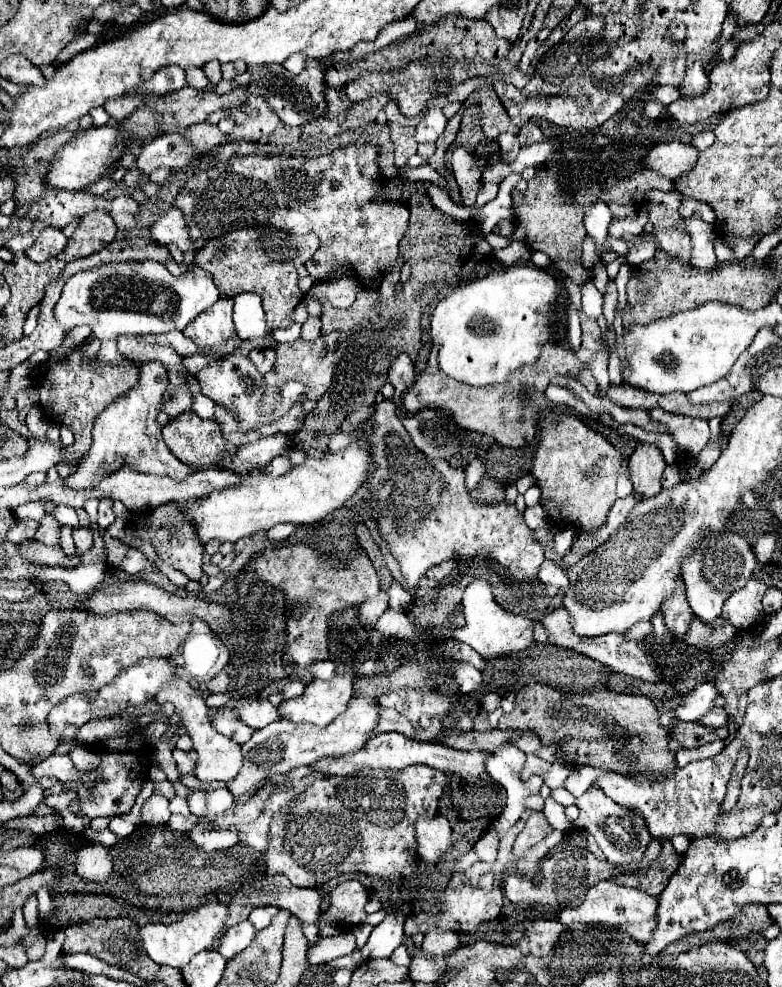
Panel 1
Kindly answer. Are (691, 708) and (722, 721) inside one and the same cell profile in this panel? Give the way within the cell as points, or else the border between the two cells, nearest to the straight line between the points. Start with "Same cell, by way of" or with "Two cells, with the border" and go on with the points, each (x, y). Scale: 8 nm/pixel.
Two cells, with the border (700, 722), (708, 713), (710, 713), (712, 709), (714, 709), (717, 698), (721, 696)

